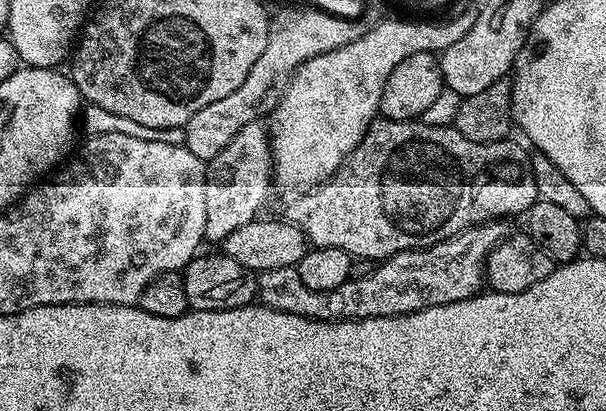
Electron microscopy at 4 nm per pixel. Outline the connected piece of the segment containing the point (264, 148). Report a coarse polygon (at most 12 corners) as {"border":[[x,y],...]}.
{"border":[[257,122],[206,171],[205,241],[261,215],[272,146]]}

